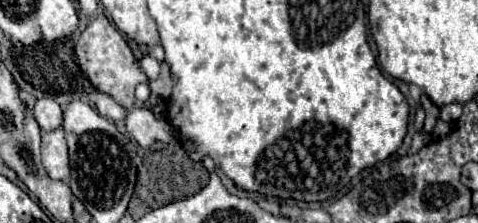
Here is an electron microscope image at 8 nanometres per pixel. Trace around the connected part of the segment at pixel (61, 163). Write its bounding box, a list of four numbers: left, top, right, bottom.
[42,127,70,181]

